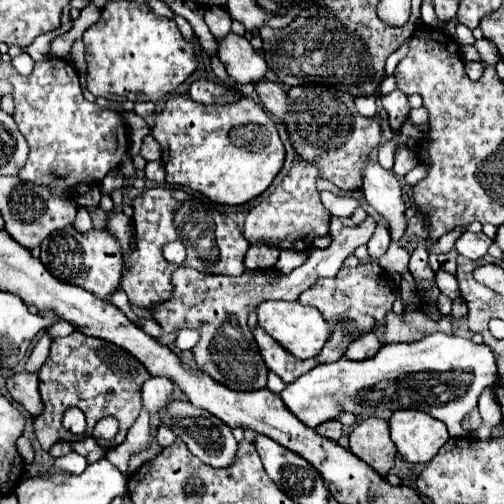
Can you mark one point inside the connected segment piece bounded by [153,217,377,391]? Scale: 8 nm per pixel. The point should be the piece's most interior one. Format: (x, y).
(218, 305)

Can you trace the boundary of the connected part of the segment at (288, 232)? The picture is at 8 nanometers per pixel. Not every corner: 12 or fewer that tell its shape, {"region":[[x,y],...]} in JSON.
{"region":[[295,153],[287,177],[245,217],[243,235],[309,251],[329,235],[319,167]]}

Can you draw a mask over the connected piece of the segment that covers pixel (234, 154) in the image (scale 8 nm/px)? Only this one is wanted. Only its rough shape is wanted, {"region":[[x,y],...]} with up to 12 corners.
{"region":[[177,95],[151,135],[165,181],[221,205],[261,195],[285,159],[249,95]]}

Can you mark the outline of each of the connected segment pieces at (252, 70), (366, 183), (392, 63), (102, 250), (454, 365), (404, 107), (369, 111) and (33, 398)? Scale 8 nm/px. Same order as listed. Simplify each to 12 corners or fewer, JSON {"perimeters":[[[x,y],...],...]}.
{"perimeters":[[[229,33],[219,57],[231,79],[257,83],[267,63],[245,37]],[[371,157],[363,159],[367,203],[391,225],[405,233],[401,185]],[[403,43],[387,59],[387,75],[391,75],[397,63],[407,53],[407,43]],[[107,229],[55,231],[41,263],[109,299],[121,285],[123,249]],[[433,333],[341,357],[281,399],[307,427],[415,409],[451,437],[495,381],[491,347]],[[399,89],[381,95],[381,105],[397,133],[409,115],[407,95]],[[357,97],[355,105],[363,117],[375,117],[375,97]],[[15,373],[7,391],[33,417],[43,411],[37,373]]]}

